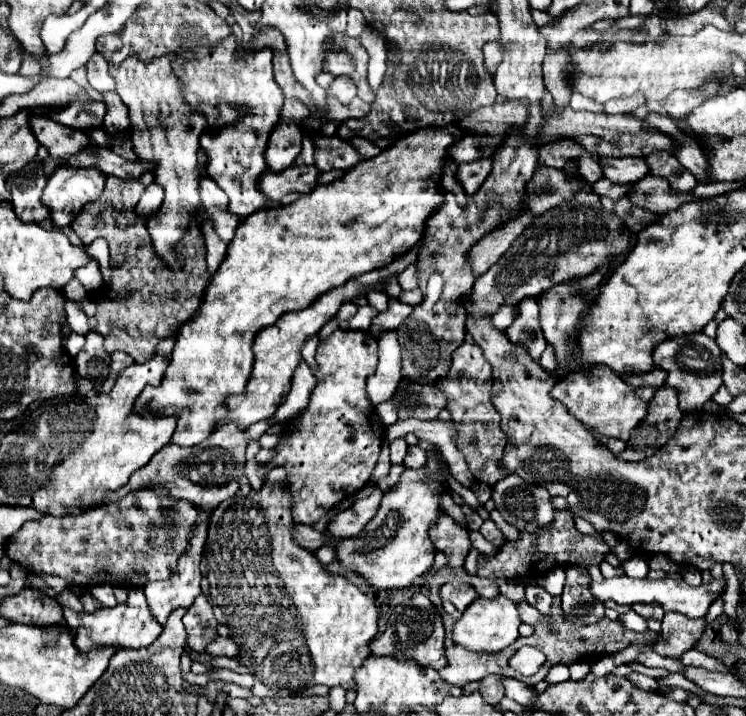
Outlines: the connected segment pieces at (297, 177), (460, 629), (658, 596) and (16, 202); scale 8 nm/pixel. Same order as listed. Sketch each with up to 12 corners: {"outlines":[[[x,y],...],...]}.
{"outlines":[[[315,165],[265,171],[259,191],[273,203],[317,187]],[[479,597],[455,623],[453,643],[497,653],[519,637],[517,607]],[[613,577],[591,593],[619,605],[659,601],[665,611],[705,617],[725,579],[683,579]],[[21,175],[13,207],[21,221],[41,223],[51,213],[41,203],[47,180]]]}

